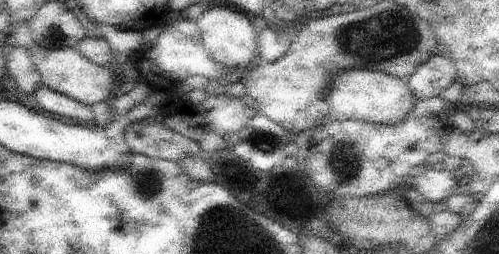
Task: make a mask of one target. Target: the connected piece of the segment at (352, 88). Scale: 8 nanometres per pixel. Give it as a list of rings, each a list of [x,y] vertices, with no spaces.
[[[351,69],[351,71],[343,71],[341,75],[333,79],[327,101],[329,101],[329,113],[319,125],[331,123],[331,121],[341,121],[341,123],[359,121],[359,123],[369,123],[369,125],[397,127],[411,113],[415,105],[415,95],[409,89],[405,79],[397,79],[393,75],[379,73],[379,71]]]

